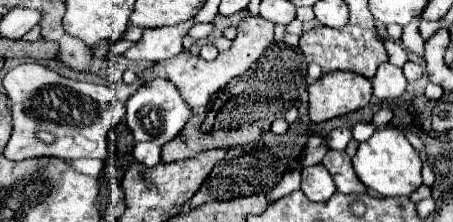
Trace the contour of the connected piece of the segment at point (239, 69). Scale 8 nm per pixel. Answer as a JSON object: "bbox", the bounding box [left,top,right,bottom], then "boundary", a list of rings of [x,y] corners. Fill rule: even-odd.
{"bbox":[141,16,275,112],"boundary":[[[249,16],[237,26],[237,38],[233,40],[233,46],[229,48],[229,52],[219,54],[211,62],[207,62],[203,58],[187,56],[181,52],[175,58],[163,60],[163,62],[155,64],[153,68],[145,70],[141,74],[141,80],[151,80],[151,76],[167,76],[167,80],[171,80],[173,84],[177,84],[177,88],[181,88],[181,94],[185,94],[185,100],[193,108],[193,112],[201,112],[217,90],[221,90],[233,78],[243,74],[263,54],[263,50],[273,42],[273,28],[275,28],[275,24],[269,24],[269,20],[265,20],[261,16]]]}

